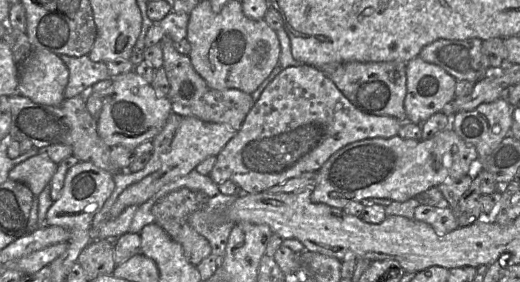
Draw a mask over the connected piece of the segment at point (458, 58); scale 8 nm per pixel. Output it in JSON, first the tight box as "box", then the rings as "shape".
{"box":[419,39,491,82],"shape":[[[438,39],[425,47],[419,57],[443,68],[456,80],[477,82],[491,73],[489,60],[482,50],[483,40]]]}

